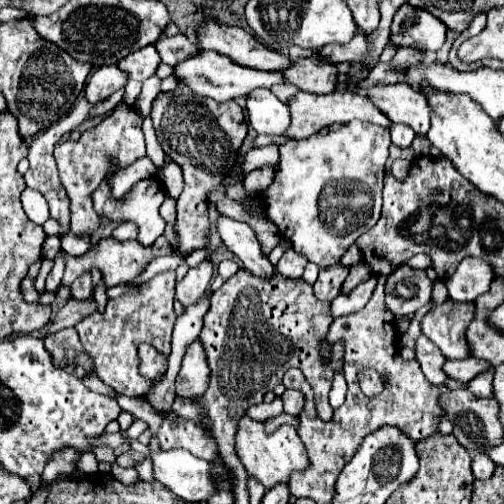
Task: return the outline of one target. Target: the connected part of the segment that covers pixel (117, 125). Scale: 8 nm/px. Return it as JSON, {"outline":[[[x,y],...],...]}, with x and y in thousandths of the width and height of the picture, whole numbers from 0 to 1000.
{"outline":[[[244,202],[200,246],[169,258],[153,282],[129,278],[117,290],[109,290],[109,317],[117,329],[117,349],[141,393],[141,460],[145,464],[185,468],[185,460],[200,448],[200,433],[185,417],[181,381],[192,377],[192,369],[204,361],[208,345],[220,337],[220,321],[216,321],[220,310],[232,313],[240,329],[252,329],[256,321],[268,321],[272,313],[288,310],[280,234],[260,210],[252,210]]]}

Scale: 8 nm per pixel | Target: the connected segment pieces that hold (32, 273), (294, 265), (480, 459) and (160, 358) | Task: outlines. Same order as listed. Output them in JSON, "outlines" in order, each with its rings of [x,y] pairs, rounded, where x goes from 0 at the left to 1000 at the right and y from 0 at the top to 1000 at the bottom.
{"outlines":[[[[69,520],[69,524],[58,532],[54,548],[42,556],[42,583],[46,583],[50,599],[69,599],[69,595],[77,591],[77,579],[73,579],[73,575],[69,575],[69,567],[65,567],[77,528],[81,528],[81,520]]],[[[565,496],[562,500],[562,544],[577,548],[577,552],[593,552],[601,532],[605,532],[609,516],[593,512],[589,504],[581,504],[581,496]]],[[[938,901],[938,944],[946,952],[966,952],[982,933],[982,921],[962,901]]],[[[280,683],[276,687],[276,742],[288,754],[312,754],[323,750],[323,742],[331,738],[331,710],[304,687],[296,683]]]]}

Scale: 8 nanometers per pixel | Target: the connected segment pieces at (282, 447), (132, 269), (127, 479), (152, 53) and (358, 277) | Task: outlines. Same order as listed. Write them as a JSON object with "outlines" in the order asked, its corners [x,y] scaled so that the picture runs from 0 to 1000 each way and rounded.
{"outlines":[[[[482,825],[470,837],[466,893],[470,893],[470,909],[478,909],[478,921],[486,925],[490,940],[510,948],[526,968],[542,968],[554,956],[573,956],[577,937],[605,933],[609,917],[613,917],[605,905],[601,877],[589,865],[589,853],[581,845],[554,845],[542,861],[530,861],[526,837],[502,833],[494,825]]],[[[208,472],[196,480],[192,488],[196,496],[192,500],[173,500],[165,512],[141,512],[137,504],[129,504],[129,544],[125,544],[125,556],[117,563],[121,567],[137,567],[153,548],[161,548],[165,540],[173,540],[181,528],[192,528],[200,540],[204,540],[204,556],[208,556],[208,567],[228,567],[228,571],[212,571],[208,583],[216,595],[226,593],[228,587],[236,587],[240,579],[270,575],[270,565],[232,565],[248,563],[256,556],[264,556],[304,512],[312,508],[327,508],[327,504],[339,504],[339,488],[327,472],[315,472],[304,488],[280,488],[272,476],[252,476],[252,480],[232,480],[228,472]]],[[[232,917],[220,921],[220,940],[244,960],[260,960],[260,956],[276,952],[276,944],[272,944],[272,937],[264,929],[240,929]]],[[[296,87],[288,95],[240,115],[240,123],[232,123],[232,135],[244,139],[256,159],[280,159],[284,163],[308,147],[315,123],[319,123],[319,115],[315,115],[308,91]]],[[[716,520],[716,524],[708,524],[708,528],[696,528],[696,532],[692,532],[692,548],[688,548],[685,563],[681,563],[681,579],[685,579],[685,583],[696,579],[708,563],[732,556],[732,548],[736,548],[736,536],[732,536],[732,528],[728,528],[724,520]]]]}

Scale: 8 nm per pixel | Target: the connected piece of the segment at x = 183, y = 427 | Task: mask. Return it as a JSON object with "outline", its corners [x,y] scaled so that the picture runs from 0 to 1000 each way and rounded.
{"outline":[[[331,833],[331,837],[323,837],[323,845],[315,845],[312,873],[323,893],[367,889],[379,901],[391,897],[387,901],[391,909],[403,909],[415,917],[435,905],[427,869],[407,865],[403,853],[383,833],[355,833],[355,837]]]}

